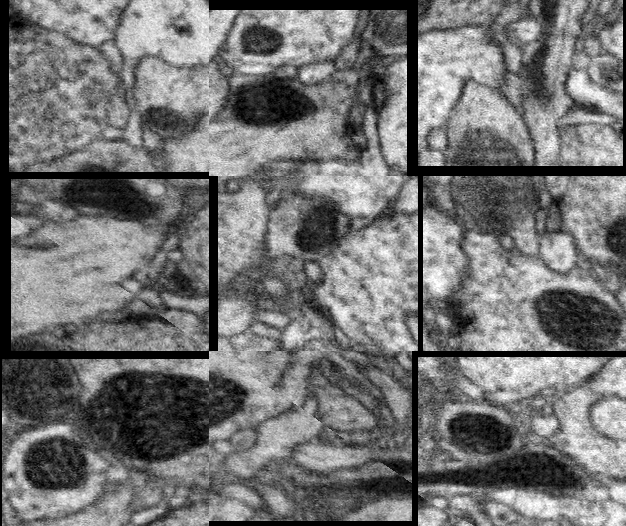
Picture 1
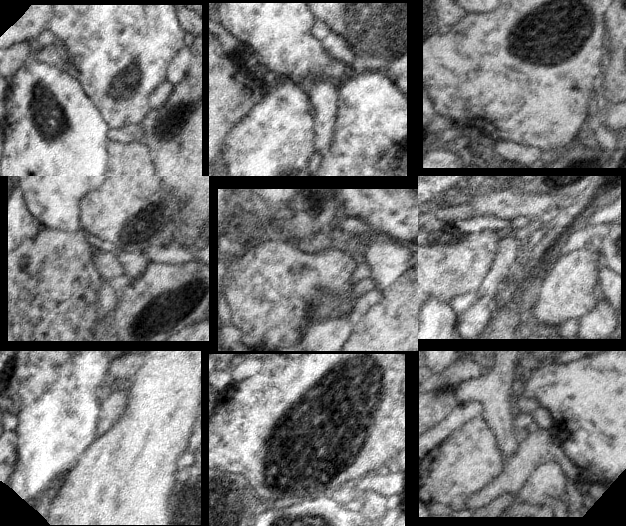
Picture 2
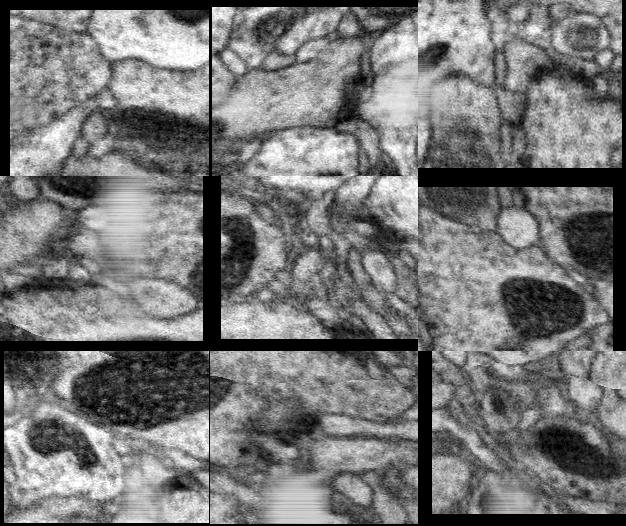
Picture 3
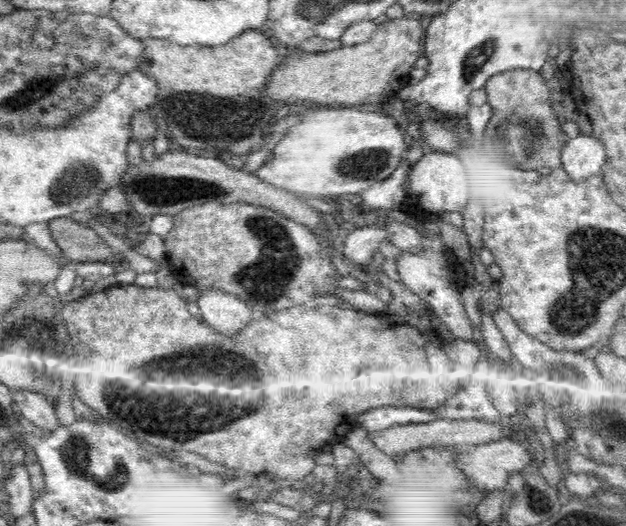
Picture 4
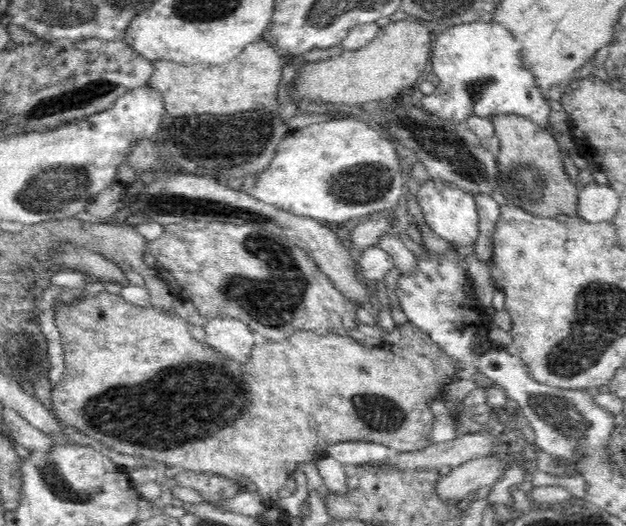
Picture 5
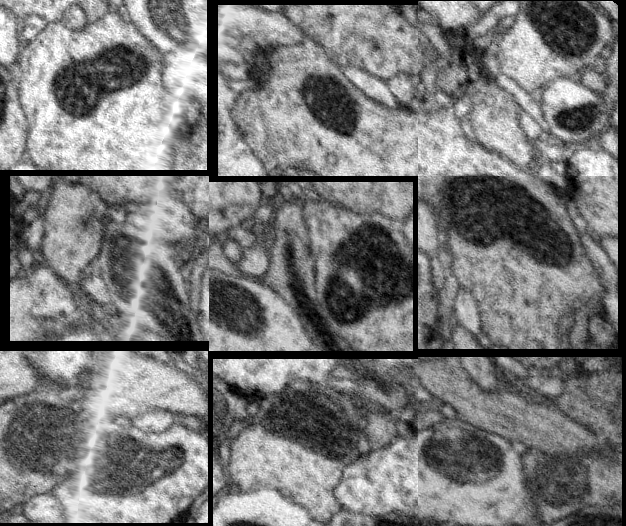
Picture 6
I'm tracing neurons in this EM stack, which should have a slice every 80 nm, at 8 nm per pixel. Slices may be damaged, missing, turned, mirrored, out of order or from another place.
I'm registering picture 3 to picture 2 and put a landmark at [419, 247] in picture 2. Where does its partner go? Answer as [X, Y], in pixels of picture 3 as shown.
[320, 334]

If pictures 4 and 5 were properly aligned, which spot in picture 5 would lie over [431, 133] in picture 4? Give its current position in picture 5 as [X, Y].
[434, 156]

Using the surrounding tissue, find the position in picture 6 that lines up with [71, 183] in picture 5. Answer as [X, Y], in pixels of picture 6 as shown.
[449, 451]

